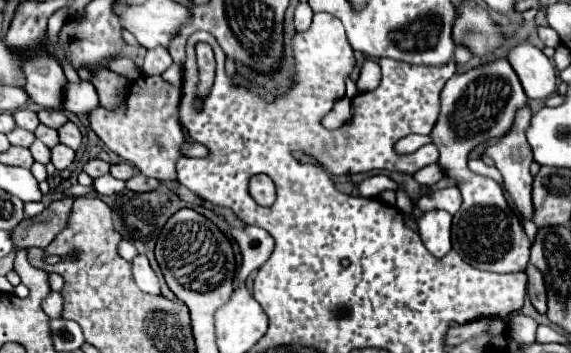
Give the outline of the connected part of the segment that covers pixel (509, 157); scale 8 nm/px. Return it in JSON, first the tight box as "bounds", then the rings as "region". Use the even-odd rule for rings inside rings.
{"bounds":[485,105,533,221],"region":[[[529,105],[525,109],[519,111],[519,117],[511,129],[511,133],[507,133],[505,137],[501,137],[495,145],[489,145],[485,155],[489,156],[495,161],[495,167],[499,169],[499,173],[503,175],[503,185],[505,185],[505,191],[509,193],[517,213],[521,219],[525,221],[531,221],[533,219],[533,201],[531,201],[531,185],[533,185],[533,177],[529,173],[529,165],[533,161],[533,153],[531,153],[531,147],[527,143],[527,137],[525,137],[525,129],[529,127],[529,121],[531,121],[531,109]]]}

